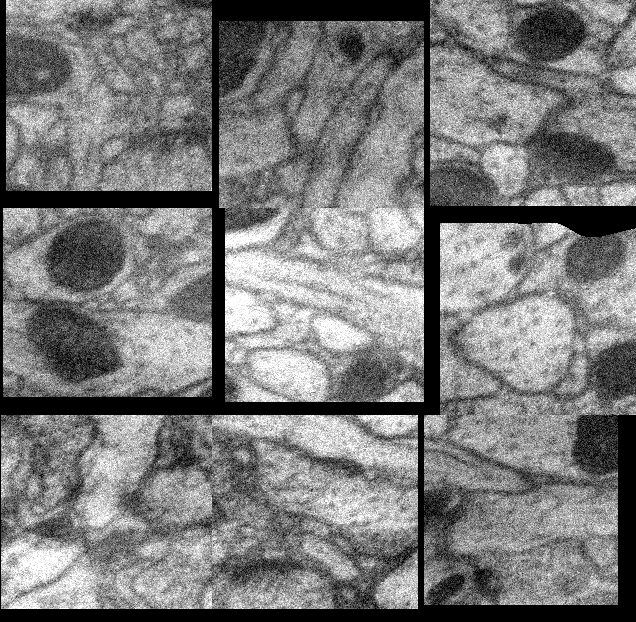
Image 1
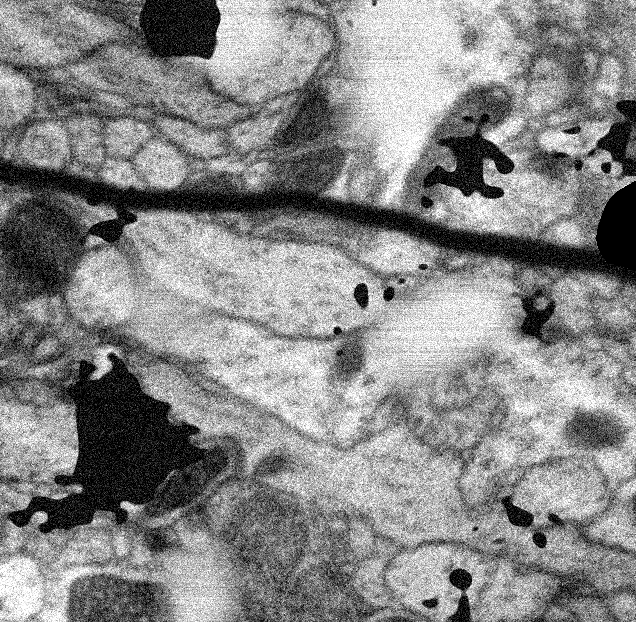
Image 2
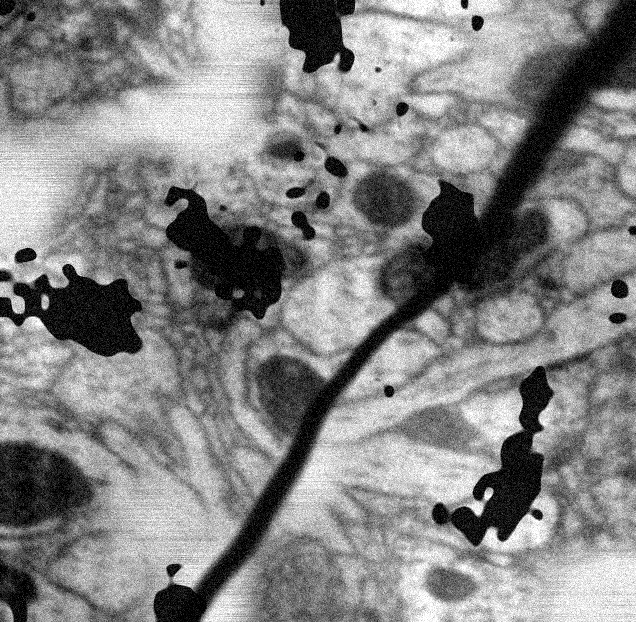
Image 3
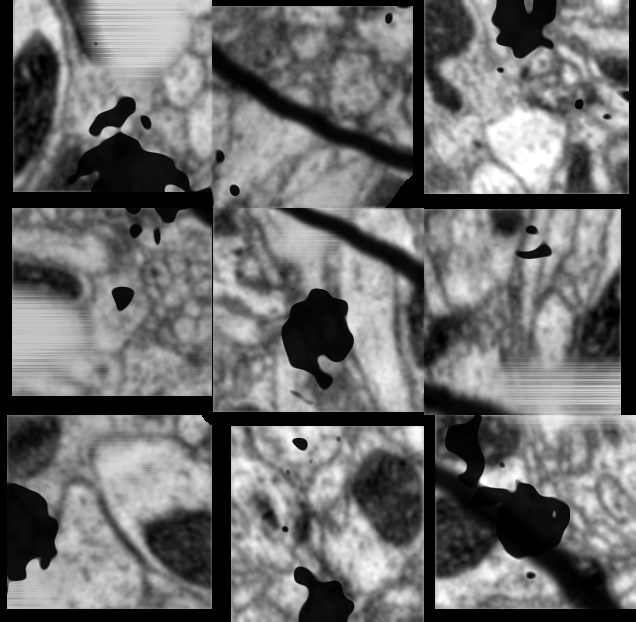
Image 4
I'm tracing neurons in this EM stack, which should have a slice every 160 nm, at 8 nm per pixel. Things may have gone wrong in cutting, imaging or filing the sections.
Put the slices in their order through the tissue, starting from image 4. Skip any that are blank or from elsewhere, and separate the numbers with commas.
4, 3, 1, 2

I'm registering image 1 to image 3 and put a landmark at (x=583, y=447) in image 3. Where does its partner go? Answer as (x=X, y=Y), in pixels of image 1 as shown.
(x=326, y=542)

